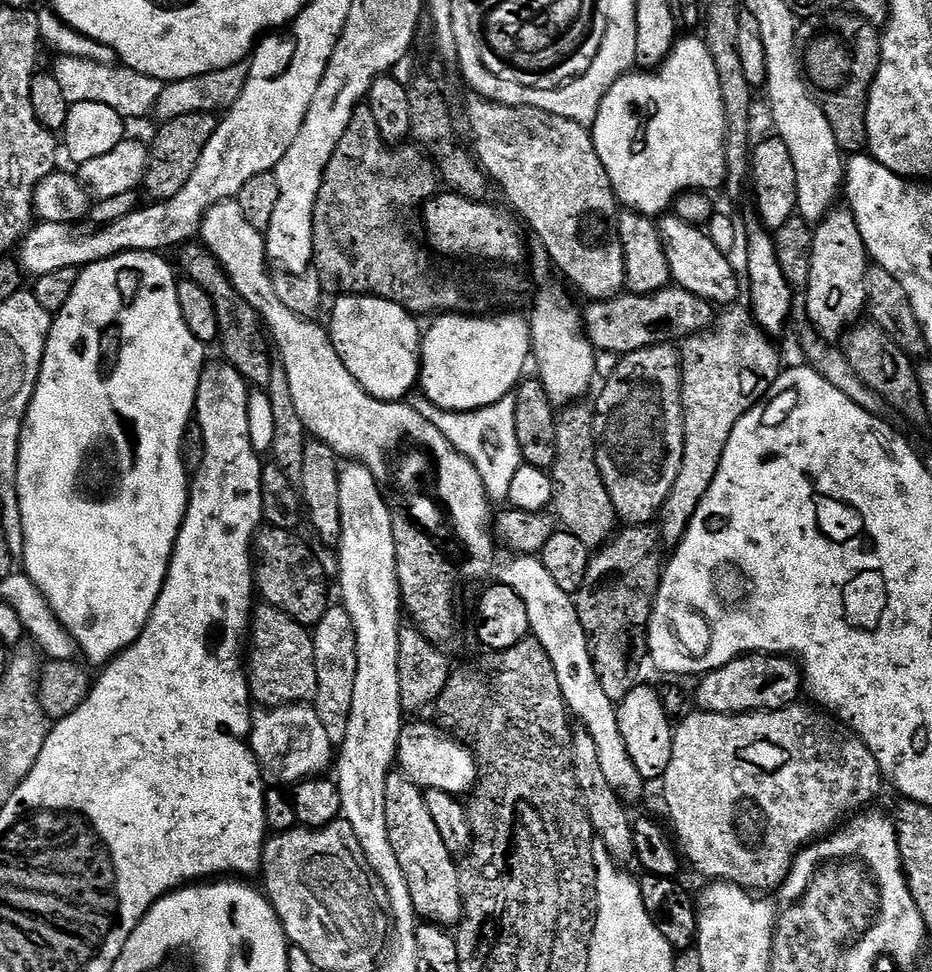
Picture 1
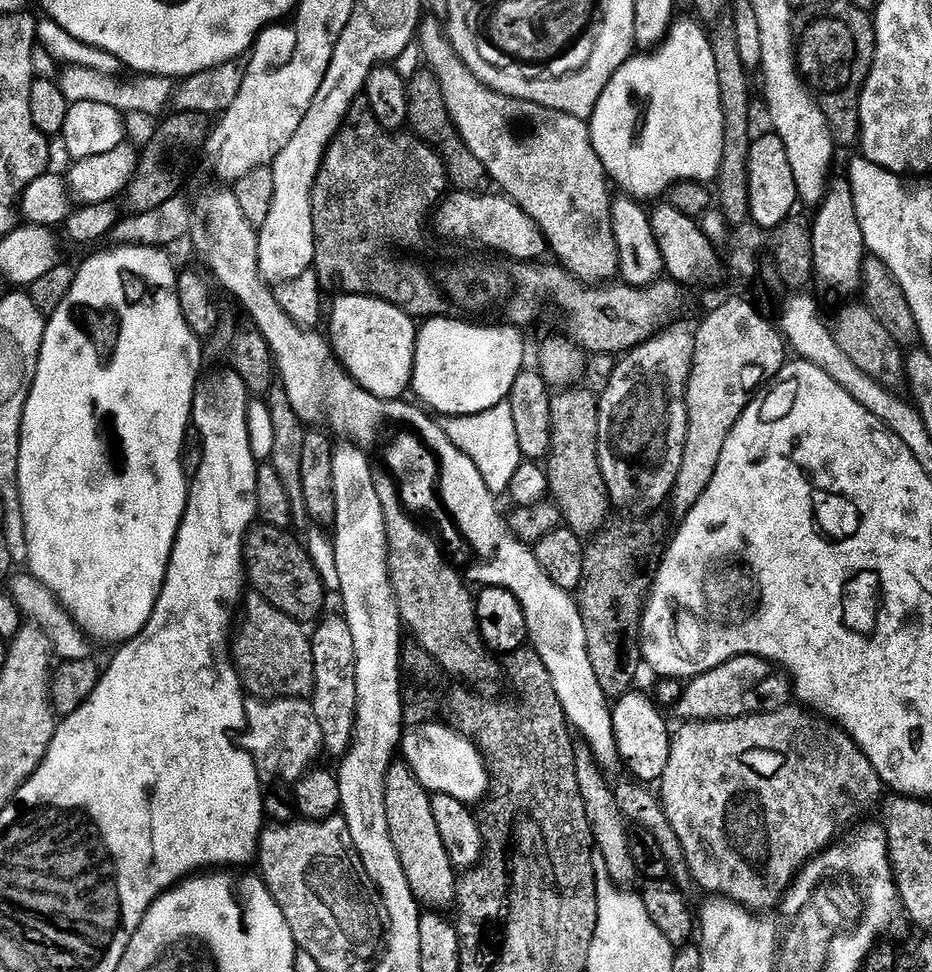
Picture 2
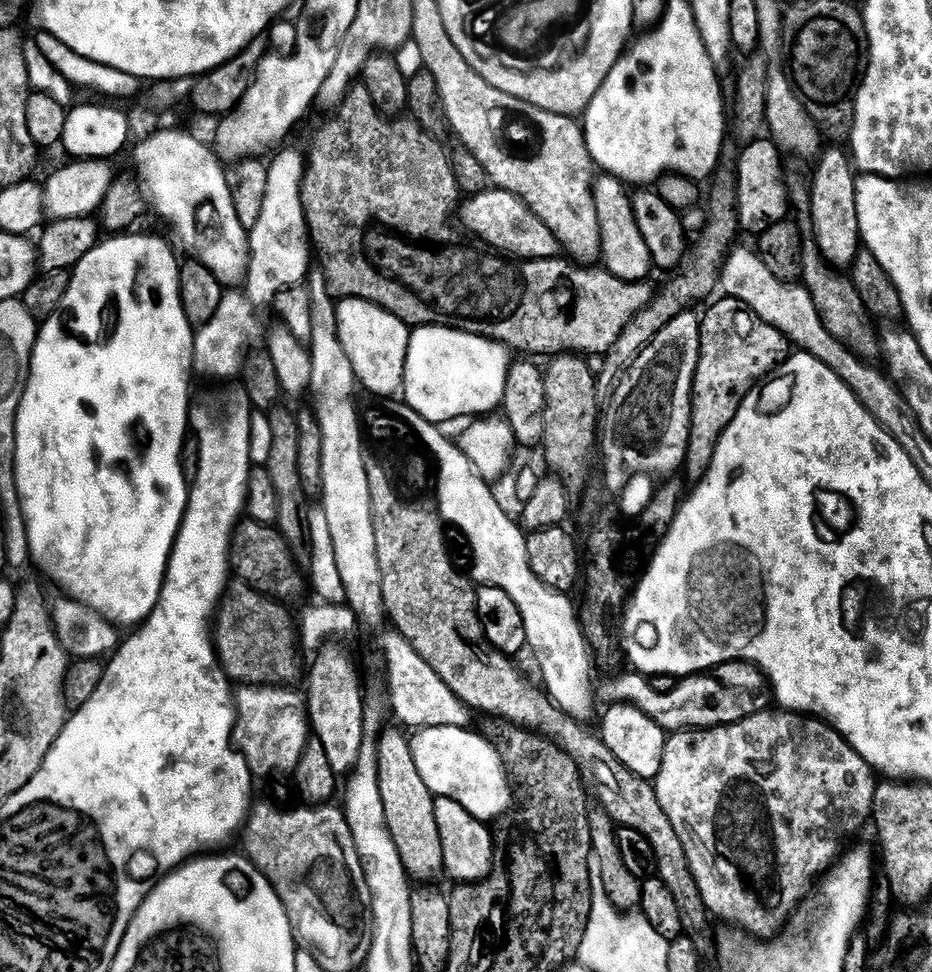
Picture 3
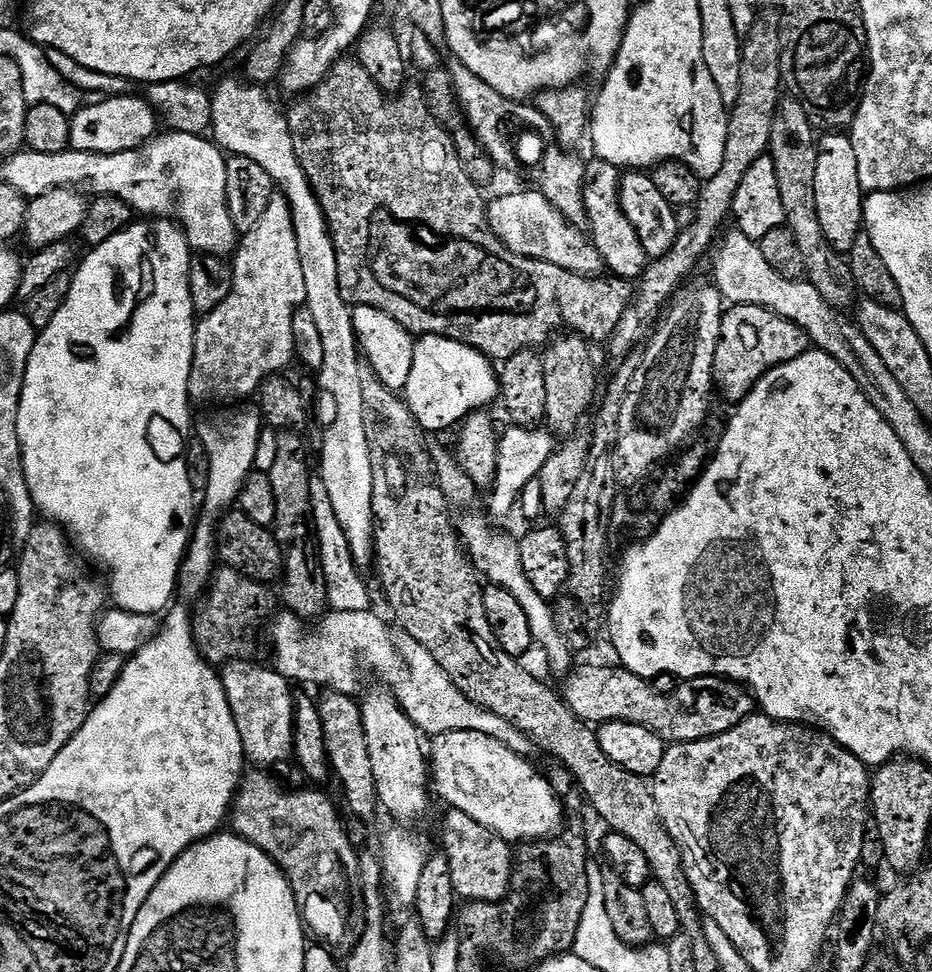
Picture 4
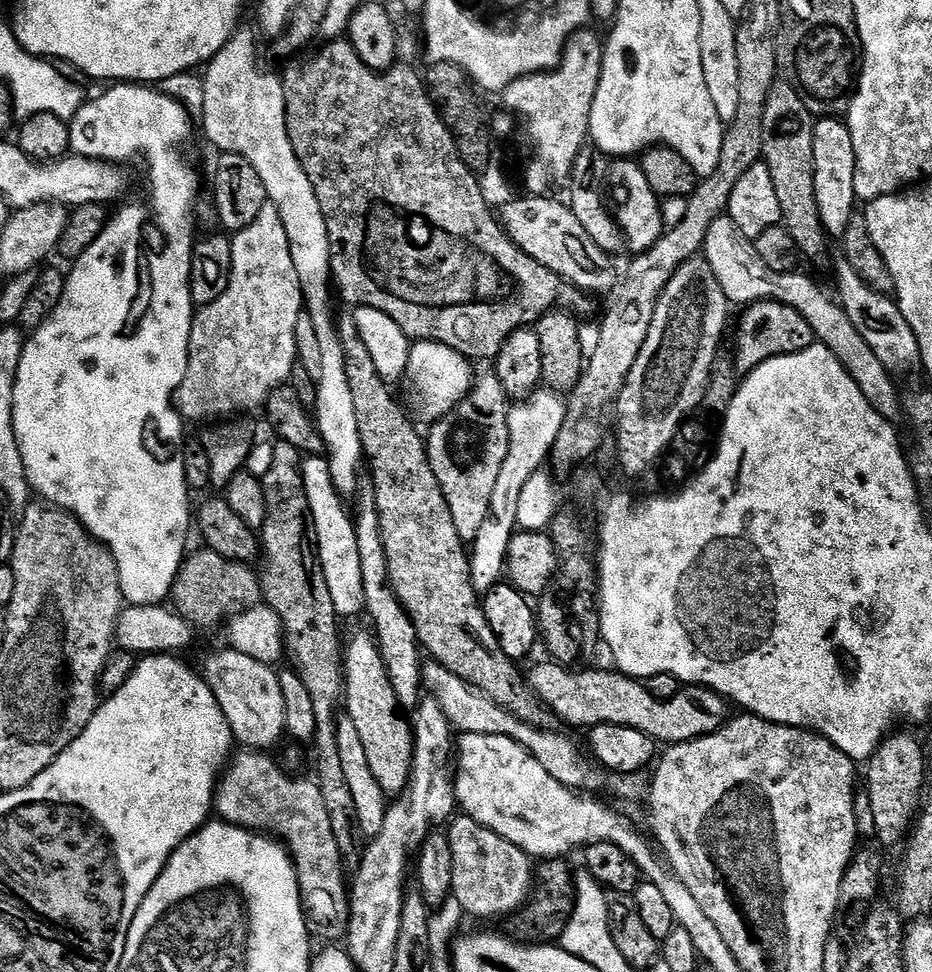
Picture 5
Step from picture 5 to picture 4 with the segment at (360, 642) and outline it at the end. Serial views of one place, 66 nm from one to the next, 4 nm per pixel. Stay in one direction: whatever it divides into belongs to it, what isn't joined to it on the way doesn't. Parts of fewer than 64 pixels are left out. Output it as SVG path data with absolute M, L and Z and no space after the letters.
M380 688L370 691L360 702L366 748L373 766L379 807L396 819L393 821L408 822L404 820L416 820L428 808L430 764L426 759L426 744L420 741L420 729L402 711L396 697L389 689Z

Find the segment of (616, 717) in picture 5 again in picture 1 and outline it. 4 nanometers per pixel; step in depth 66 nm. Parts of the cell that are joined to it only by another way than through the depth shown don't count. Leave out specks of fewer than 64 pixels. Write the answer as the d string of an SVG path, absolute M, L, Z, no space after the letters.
M753 654L732 660L726 666L707 673L699 681L700 689L696 692L695 707L702 712L717 712L722 716L735 716L746 712L777 712L793 707L802 696L802 669L795 659L782 654Z

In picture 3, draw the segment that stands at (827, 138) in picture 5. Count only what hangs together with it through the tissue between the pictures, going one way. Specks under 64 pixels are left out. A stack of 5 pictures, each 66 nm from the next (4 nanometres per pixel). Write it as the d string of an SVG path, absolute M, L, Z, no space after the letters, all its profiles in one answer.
M832 146L829 152L820 156L820 165L816 173L811 173L810 187L812 189L812 221L814 232L822 254L829 264L841 270L847 269L856 261L856 256L862 250L860 227L858 226L858 206L856 205L857 173L854 171L854 161L843 147Z

